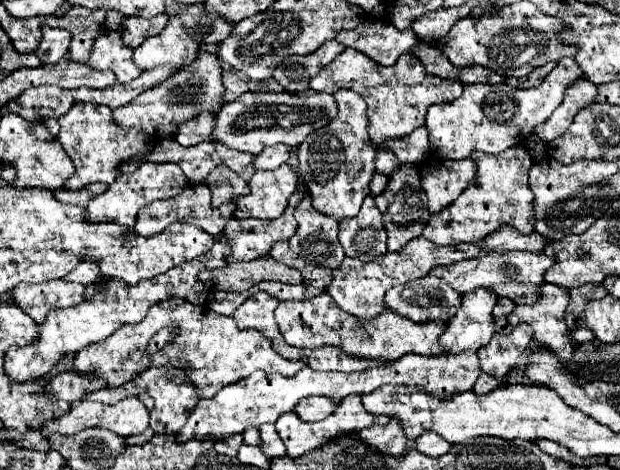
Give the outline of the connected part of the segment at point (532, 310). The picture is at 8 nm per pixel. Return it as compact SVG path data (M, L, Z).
M543 285L541 287L543 295L539 297L539 301L535 305L517 305L515 311L509 315L509 323L511 325L519 325L519 323L529 323L533 327L533 337L543 343L545 347L549 347L551 351L557 353L559 359L569 361L573 351L577 349L577 341L573 341L571 331L565 323L565 309L569 305L569 289L565 287L557 287L557 285Z

